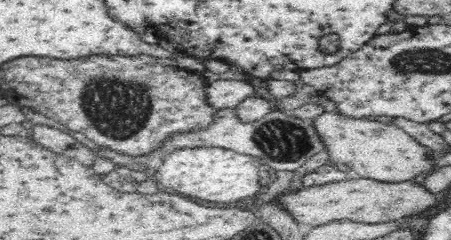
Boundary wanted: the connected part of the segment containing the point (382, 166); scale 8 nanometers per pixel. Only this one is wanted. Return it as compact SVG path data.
M337 109L311 118L311 125L327 150L329 163L347 165L363 178L403 182L431 168L425 158L425 154L430 154L427 148L393 124L369 120L367 116L349 116Z

